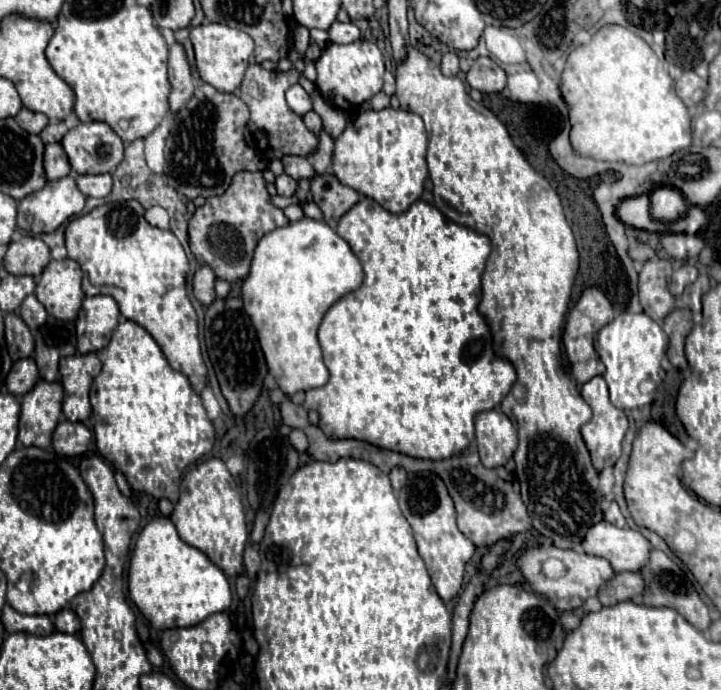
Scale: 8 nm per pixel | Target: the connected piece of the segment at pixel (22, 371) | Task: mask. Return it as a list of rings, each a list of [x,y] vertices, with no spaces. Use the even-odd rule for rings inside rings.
[[[24,358],[12,364],[12,370],[6,380],[6,388],[14,396],[22,396],[34,388],[38,382],[38,368],[32,358]]]

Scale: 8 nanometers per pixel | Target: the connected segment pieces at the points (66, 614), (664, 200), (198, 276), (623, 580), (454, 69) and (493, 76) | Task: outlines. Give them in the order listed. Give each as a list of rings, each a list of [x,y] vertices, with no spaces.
[[[68,608],[60,610],[58,614],[54,614],[52,622],[54,622],[54,626],[56,626],[58,632],[66,632],[66,634],[78,634],[80,632],[80,620]]]
[[[656,188],[650,194],[652,200],[652,216],[656,220],[680,220],[684,212],[688,212],[688,204],[680,192],[674,188]]]
[[[200,266],[194,274],[194,280],[192,280],[194,296],[200,300],[202,306],[208,306],[216,298],[214,280],[216,280],[216,276],[214,276],[212,268],[208,268],[208,266]]]
[[[618,572],[610,582],[606,582],[600,592],[598,598],[600,602],[606,604],[616,604],[620,600],[632,600],[636,596],[644,594],[644,578],[640,572]]]
[[[448,52],[442,56],[442,64],[440,64],[440,70],[444,72],[444,76],[456,76],[460,72],[460,66],[458,66],[458,56],[454,52]]]
[[[476,58],[466,74],[466,82],[470,84],[470,88],[486,94],[502,92],[502,88],[506,86],[506,72],[490,58]]]

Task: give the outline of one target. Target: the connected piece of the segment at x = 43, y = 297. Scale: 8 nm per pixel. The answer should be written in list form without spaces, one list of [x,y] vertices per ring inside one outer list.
[[[52,260],[36,284],[36,298],[44,304],[50,316],[58,320],[76,320],[84,300],[80,282],[82,270],[74,260]]]

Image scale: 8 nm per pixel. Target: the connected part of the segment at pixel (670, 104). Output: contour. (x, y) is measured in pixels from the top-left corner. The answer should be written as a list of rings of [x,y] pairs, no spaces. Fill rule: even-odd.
[[[602,26],[588,44],[578,46],[570,52],[566,68],[562,72],[560,90],[570,108],[570,142],[580,156],[640,166],[646,162],[668,158],[680,148],[690,148],[692,144],[690,114],[684,102],[674,92],[674,80],[656,58],[652,48],[640,36],[622,26]]]

